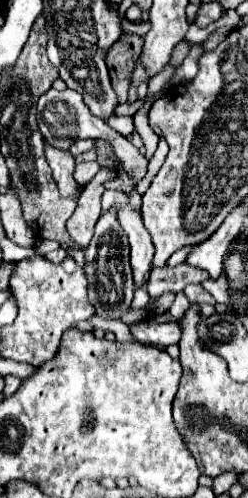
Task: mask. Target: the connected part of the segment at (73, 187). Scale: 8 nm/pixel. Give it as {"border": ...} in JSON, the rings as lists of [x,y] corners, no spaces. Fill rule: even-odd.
{"border":[[[44,141],[44,155],[52,167],[54,179],[58,183],[60,195],[70,195],[76,197],[78,195],[78,183],[74,181],[72,173],[74,173],[74,157],[70,155],[70,151],[62,151],[50,143]]]}

